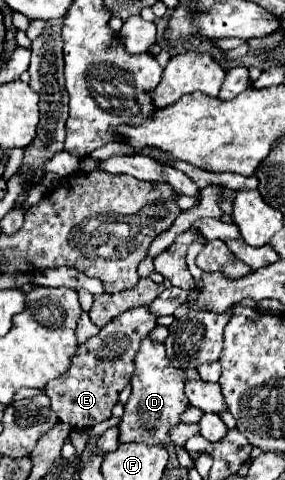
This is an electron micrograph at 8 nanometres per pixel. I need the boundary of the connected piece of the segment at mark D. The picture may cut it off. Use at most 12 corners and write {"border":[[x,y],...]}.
{"border":[[140,341],[120,443],[170,441],[188,407],[162,343]]}

